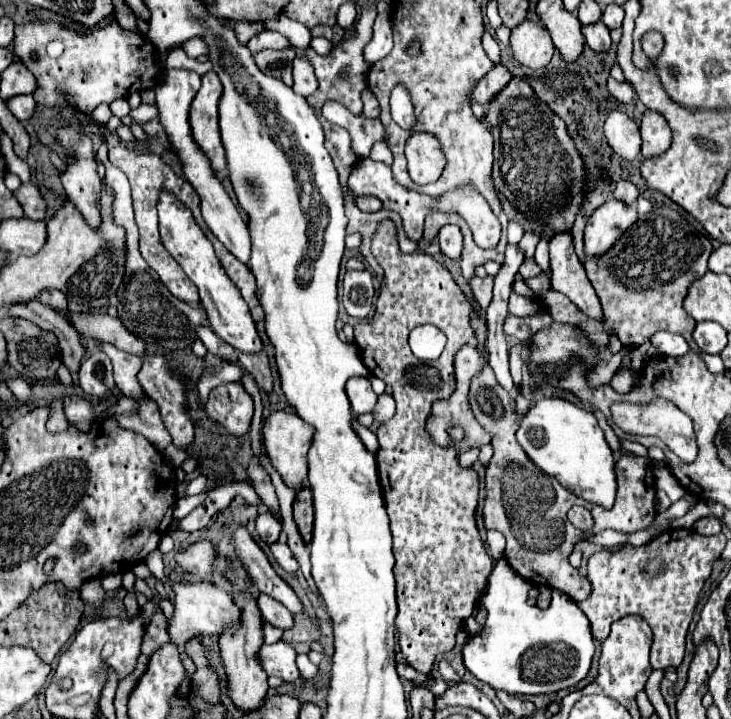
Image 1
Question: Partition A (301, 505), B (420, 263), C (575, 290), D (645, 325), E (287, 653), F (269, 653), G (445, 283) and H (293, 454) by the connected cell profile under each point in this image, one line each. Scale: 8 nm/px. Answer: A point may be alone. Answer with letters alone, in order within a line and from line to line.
A
B G
C
D
E F
H

